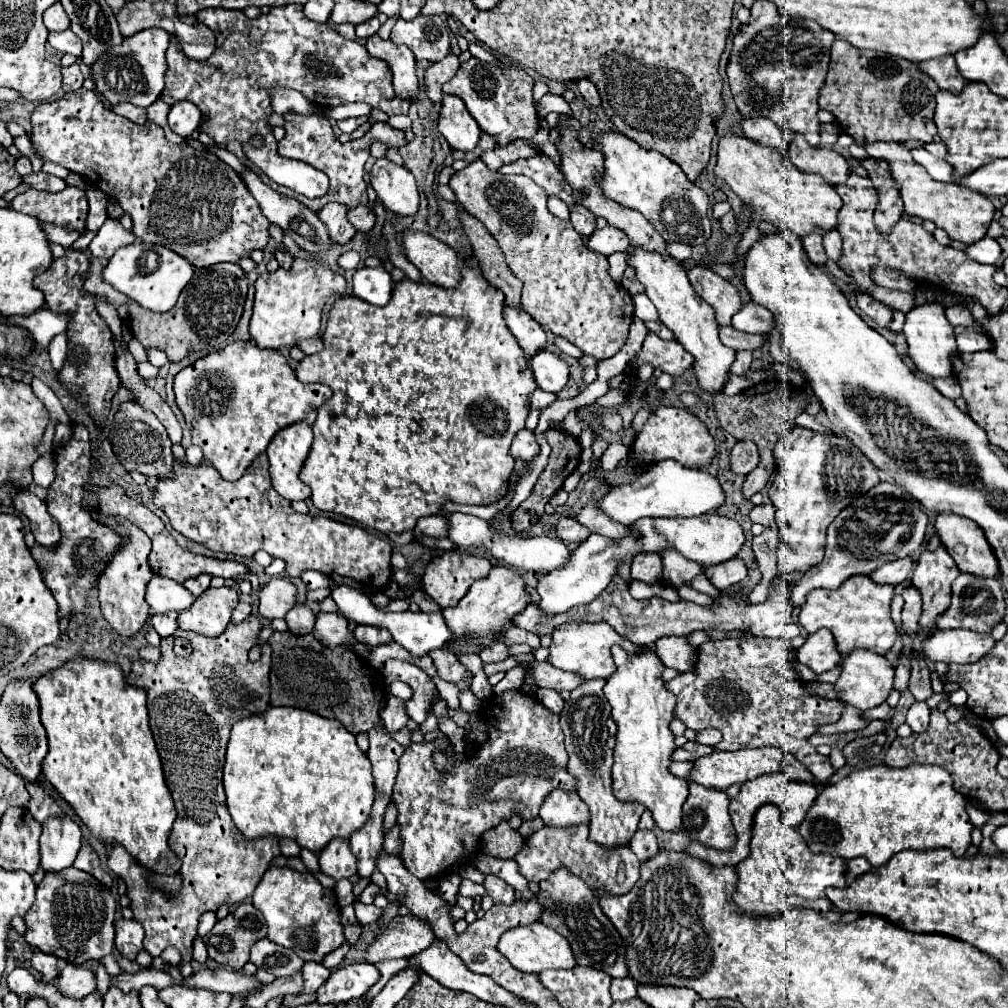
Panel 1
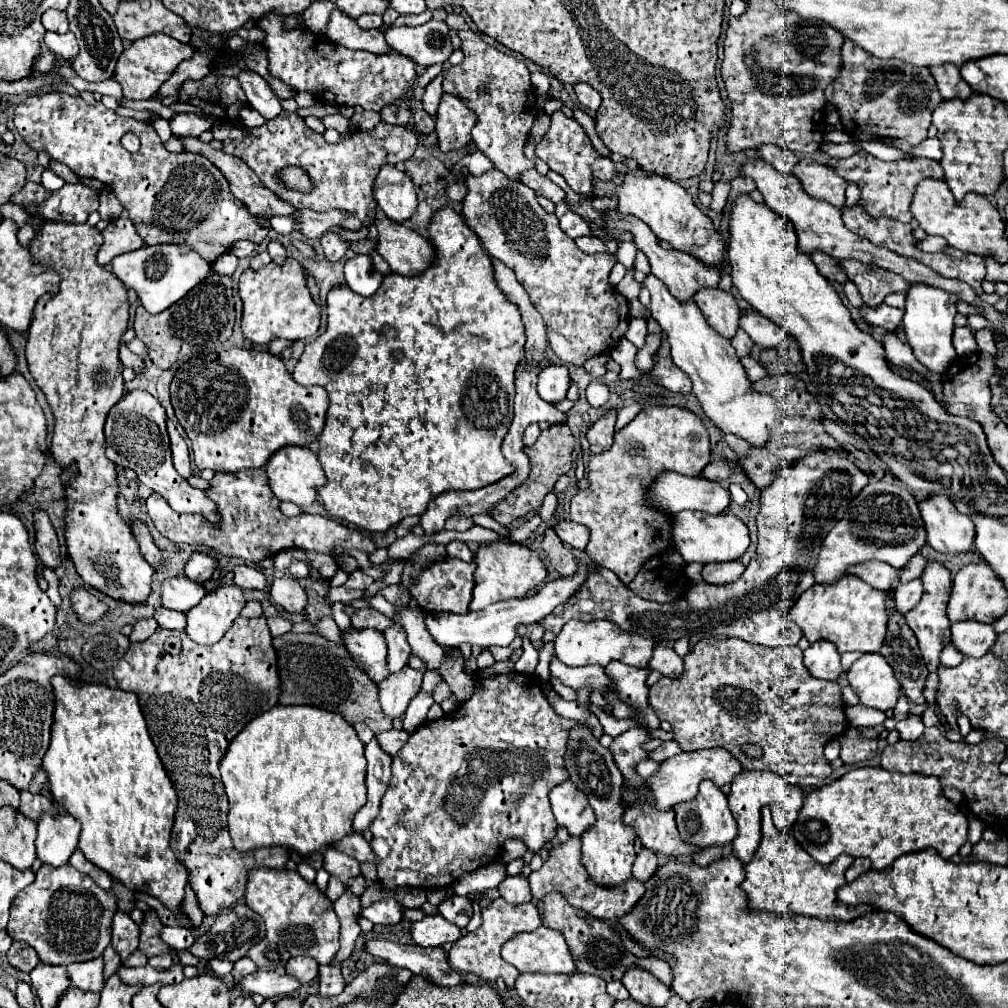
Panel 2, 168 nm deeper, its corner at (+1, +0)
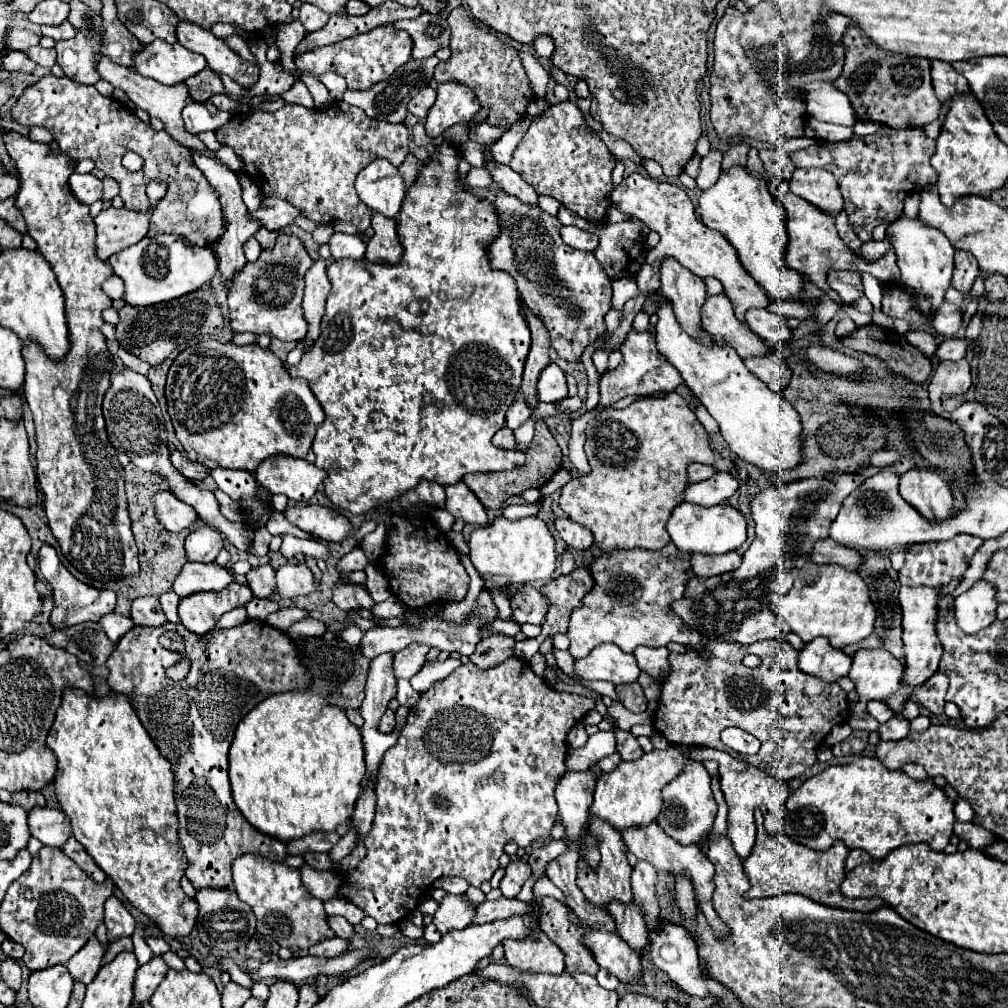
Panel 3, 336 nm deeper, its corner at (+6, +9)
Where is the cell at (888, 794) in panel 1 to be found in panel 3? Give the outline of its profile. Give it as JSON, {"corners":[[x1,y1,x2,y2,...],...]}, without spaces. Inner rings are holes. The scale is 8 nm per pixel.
{"corners":[[858,758,850,764,836,764,826,768,824,772,808,778,796,792,792,792,788,798,784,832,798,844,804,844,812,850,828,850,834,840,842,840,848,848,862,848,872,858,880,860,904,844,926,842,936,852,944,850,950,844,954,822,954,802,944,794,942,788,932,782,932,778,914,780,902,770,888,770,876,758]]}

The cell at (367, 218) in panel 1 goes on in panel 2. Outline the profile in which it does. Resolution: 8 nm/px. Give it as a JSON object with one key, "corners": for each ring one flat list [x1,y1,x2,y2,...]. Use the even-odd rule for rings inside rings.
{"corners":[[297,209,295,211,295,221,301,225,299,231,307,237,307,239,319,239,325,231,335,229,341,225,341,221,345,221,347,215,341,211,325,211,325,213,317,213,311,209]]}

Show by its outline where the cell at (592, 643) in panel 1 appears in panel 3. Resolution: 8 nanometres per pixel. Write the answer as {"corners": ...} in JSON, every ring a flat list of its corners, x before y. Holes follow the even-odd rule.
{"corners":[[672,542,666,544,662,550,650,552,650,550,628,550,628,552,610,552,610,554,600,554,592,562,592,576,596,580,596,588,586,596,582,608,574,608,570,614,568,622,568,640,570,648,568,652,572,658,584,658,590,654,592,648,604,642,616,644,622,652,634,652,638,646,666,646,668,642,678,642,690,648,700,646,700,634,686,626,678,616,670,612,670,604,678,598,684,596,686,582,694,576,690,568,690,554,680,552]]}

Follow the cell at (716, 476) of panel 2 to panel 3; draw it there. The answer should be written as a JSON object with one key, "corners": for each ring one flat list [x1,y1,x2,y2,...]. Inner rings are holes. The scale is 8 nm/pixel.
{"corners":[[692,462,688,466,688,480,690,482,698,482,698,480,704,480,704,478,710,478,712,474,714,474,712,466,706,466,706,464,700,464,700,462]]}

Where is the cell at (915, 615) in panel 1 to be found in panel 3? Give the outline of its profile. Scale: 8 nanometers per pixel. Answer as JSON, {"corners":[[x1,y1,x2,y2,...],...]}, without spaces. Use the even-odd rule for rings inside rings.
{"corners":[[958,534,948,542,924,542,916,544,908,550,906,554,906,564,898,572,900,574,900,584,902,586,942,586,948,584,950,580,960,580,962,574,966,572,974,552,982,546,984,540,970,536,970,534]]}

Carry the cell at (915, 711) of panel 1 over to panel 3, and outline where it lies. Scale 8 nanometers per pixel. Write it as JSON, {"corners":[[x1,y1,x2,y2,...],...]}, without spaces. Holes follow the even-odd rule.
{"corners":[[894,716,886,724,880,726,882,740,900,740,900,738,908,736,908,732,910,732,910,722,902,716]]}

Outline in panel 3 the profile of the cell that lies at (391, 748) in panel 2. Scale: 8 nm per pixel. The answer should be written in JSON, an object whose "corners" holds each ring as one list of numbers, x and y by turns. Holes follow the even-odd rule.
{"corners":[[386,710,384,712,384,716,382,716,382,720,380,720,380,732,384,732,384,734,390,734,392,730,394,730,394,726,396,726,396,718,394,718,394,710]]}

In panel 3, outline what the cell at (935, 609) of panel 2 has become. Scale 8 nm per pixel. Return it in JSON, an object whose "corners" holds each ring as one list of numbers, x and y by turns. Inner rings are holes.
{"corners":[[902,586,900,588,900,606,902,606,902,630,904,630,904,654,906,654,906,672,904,684,916,686,926,682,936,670,942,656,942,644,936,634,936,620,938,620,938,598,940,590,932,586]]}

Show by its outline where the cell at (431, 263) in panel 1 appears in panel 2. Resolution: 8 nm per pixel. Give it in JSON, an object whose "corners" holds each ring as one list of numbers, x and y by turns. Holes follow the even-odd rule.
{"corners":[[381,217,375,221,379,229,377,253,389,263,389,269,399,275,419,275,433,263,433,245,419,233,401,223]]}

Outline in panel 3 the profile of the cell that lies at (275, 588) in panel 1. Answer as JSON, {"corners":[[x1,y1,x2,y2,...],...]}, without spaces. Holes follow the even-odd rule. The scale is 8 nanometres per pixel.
{"corners":[[284,564,276,570,276,592,280,598,306,596,314,588,314,578,306,564]]}

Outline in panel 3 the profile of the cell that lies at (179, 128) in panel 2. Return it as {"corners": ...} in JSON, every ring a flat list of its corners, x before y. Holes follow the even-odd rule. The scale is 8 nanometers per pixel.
{"corners":[[192,100,184,106,182,118,184,118,184,126,188,128,188,132,200,134,206,130,220,128,224,122,228,122,232,118,232,114,230,112,218,112,218,116,212,116,202,102]]}

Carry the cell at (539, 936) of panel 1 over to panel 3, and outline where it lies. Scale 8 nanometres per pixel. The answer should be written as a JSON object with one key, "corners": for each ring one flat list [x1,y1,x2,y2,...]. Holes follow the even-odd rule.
{"corners":[[532,922,532,934,522,940,504,940,506,960,514,968,530,972,564,972,564,952,542,932,540,924]]}

